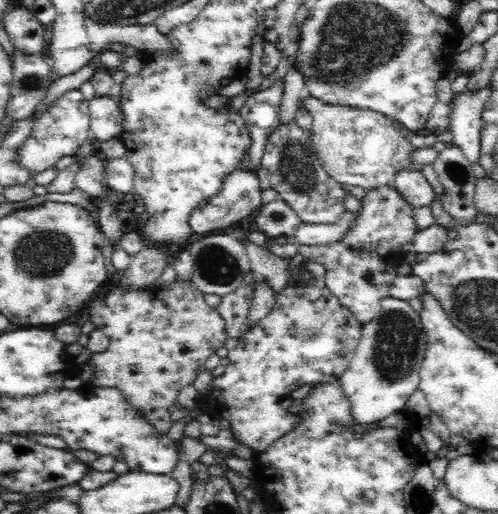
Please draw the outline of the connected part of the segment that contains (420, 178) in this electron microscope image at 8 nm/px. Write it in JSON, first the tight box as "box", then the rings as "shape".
{"box":[393,171,436,208],"shape":[[[404,171],[398,173],[393,183],[394,188],[400,192],[400,196],[412,204],[415,208],[432,207],[436,201],[436,193],[429,185],[422,173]]]}

